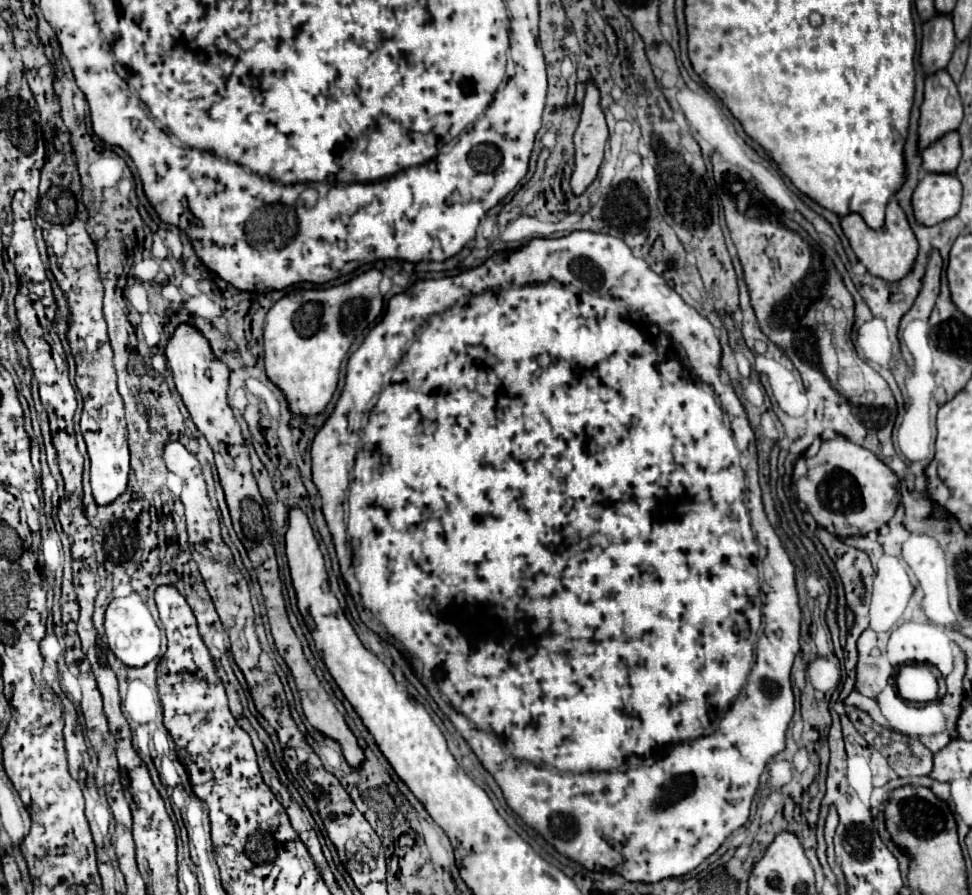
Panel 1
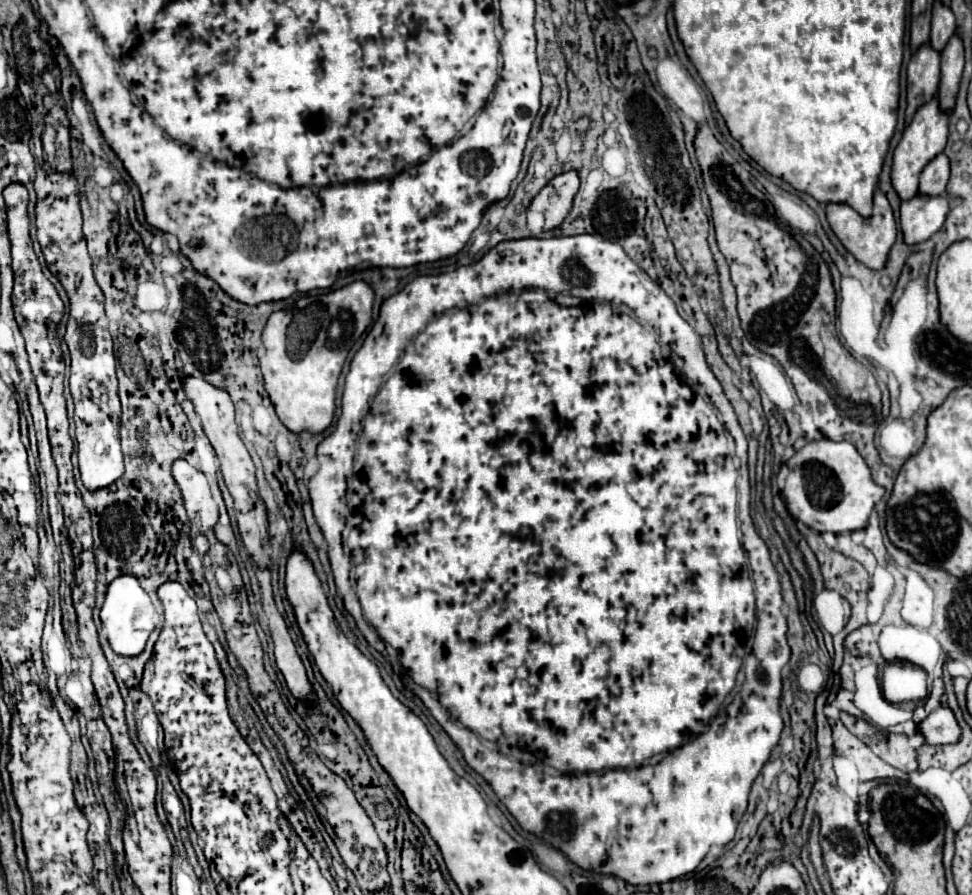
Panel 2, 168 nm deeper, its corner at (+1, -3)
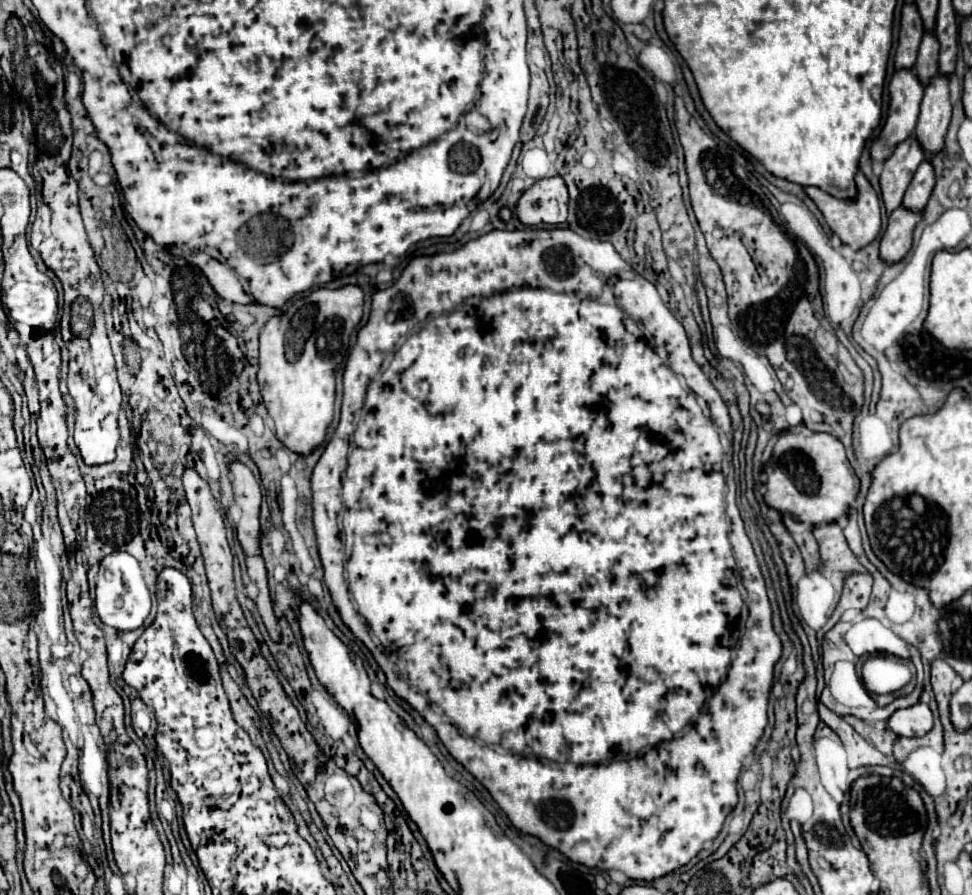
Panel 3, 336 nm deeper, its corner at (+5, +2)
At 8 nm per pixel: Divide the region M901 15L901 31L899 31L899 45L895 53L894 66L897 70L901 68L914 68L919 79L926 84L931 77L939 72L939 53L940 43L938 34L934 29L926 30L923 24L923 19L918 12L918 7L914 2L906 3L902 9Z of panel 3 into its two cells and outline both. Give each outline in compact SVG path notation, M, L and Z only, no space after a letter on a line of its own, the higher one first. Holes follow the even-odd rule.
M914 2L906 3L902 9L901 31L899 31L899 45L895 53L894 66L901 68L914 68L917 62L918 49L926 33L923 19Z
M934 29L926 30L921 40L917 62L915 62L915 72L919 79L926 84L931 77L939 72L939 53L940 43L938 41L938 34Z

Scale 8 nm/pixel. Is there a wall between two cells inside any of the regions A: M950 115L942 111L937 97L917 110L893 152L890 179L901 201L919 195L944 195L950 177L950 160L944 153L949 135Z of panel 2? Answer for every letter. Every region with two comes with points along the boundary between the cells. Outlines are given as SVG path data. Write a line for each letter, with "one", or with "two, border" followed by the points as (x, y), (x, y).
A: two, border (943, 153), (939, 153), (918, 175), (918, 192)

